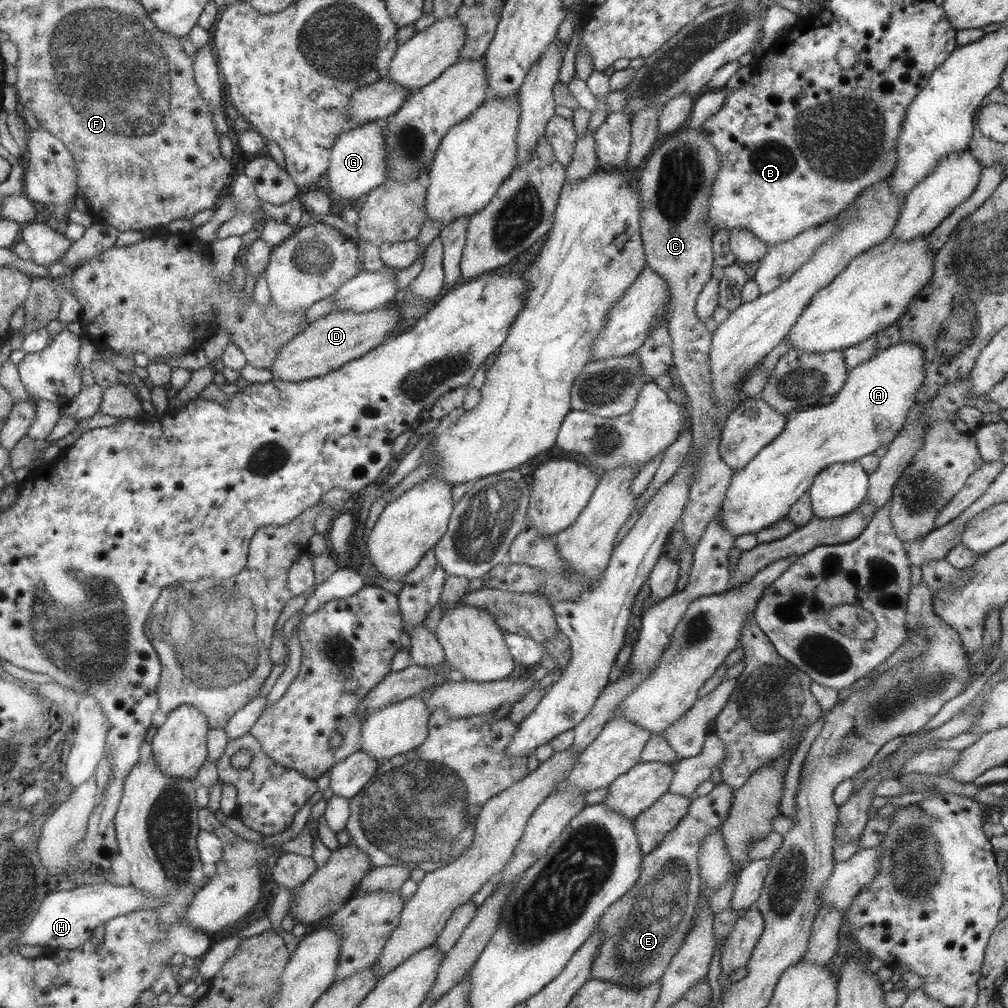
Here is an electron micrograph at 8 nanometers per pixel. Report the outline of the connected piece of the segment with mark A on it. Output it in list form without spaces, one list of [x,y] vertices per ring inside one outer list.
[[[901,342],[848,370],[845,382],[830,399],[815,407],[793,411],[783,430],[764,446],[741,470],[734,471],[725,491],[719,514],[723,526],[735,539],[741,534],[753,534],[786,516],[789,507],[808,490],[820,470],[836,462],[851,462],[871,454],[879,446],[889,444],[904,427],[907,411],[916,402],[916,394],[924,381],[924,354],[913,342]]]

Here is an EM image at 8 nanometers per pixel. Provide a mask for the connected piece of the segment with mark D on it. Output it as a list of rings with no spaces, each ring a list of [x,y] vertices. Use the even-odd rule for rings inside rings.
[[[386,307],[358,313],[352,310],[328,312],[310,322],[281,347],[268,370],[273,379],[291,382],[325,376],[385,342],[389,338],[389,332],[394,330],[399,316],[397,308]]]

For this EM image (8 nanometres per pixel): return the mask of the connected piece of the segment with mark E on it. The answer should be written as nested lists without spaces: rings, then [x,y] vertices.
[[[724,782],[717,783],[707,794],[692,799],[681,821],[661,839],[653,851],[643,855],[642,871],[639,878],[623,896],[620,896],[605,909],[601,918],[597,918],[595,929],[600,932],[602,943],[598,947],[597,956],[590,968],[591,978],[611,981],[635,989],[659,981],[670,958],[682,945],[687,932],[689,932],[690,918],[694,913],[700,884],[702,884],[698,861],[702,838],[711,835],[715,829],[720,828],[724,818],[727,818],[731,803],[732,790],[730,786]]]

